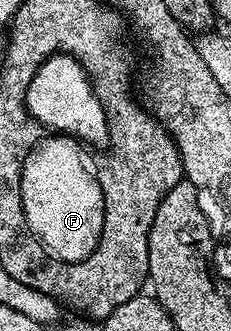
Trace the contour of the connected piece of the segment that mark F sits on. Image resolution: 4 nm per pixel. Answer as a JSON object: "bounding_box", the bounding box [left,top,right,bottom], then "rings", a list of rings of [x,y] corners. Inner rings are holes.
{"bounding_box":[22,133,104,263],"rings":[[[65,133],[46,136],[35,144],[23,163],[22,207],[30,231],[52,258],[79,263],[96,250],[104,227],[103,186],[94,161]]]}

